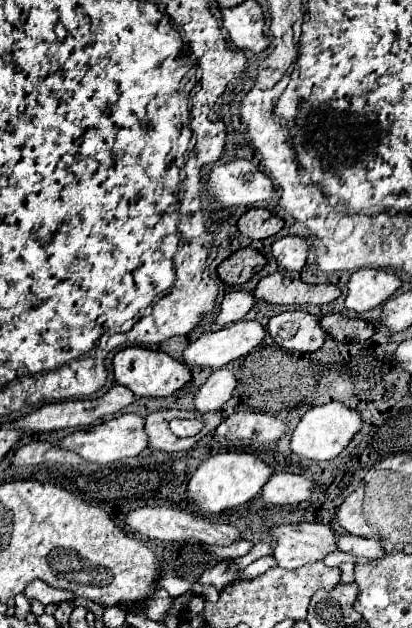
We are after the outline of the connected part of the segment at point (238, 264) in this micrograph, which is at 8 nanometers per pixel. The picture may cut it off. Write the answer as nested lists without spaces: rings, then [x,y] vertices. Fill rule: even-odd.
[[[243,248],[243,250],[233,252],[229,258],[225,258],[219,264],[217,274],[227,286],[243,286],[263,266],[265,266],[265,258],[261,252],[257,252],[253,248]]]

